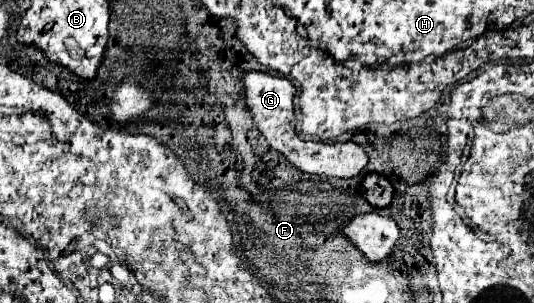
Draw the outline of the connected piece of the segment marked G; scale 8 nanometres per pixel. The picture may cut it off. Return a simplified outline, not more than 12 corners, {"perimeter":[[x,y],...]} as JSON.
{"perimeter":[[243,78],[245,104],[269,148],[307,174],[353,178],[369,162],[355,142],[305,142],[295,86]]}

